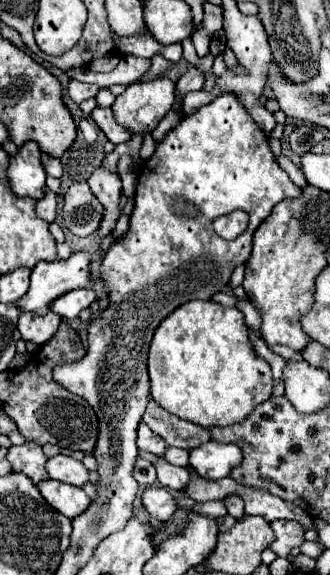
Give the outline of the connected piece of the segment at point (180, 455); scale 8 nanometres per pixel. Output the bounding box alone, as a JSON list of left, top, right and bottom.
[164,447,188,467]

